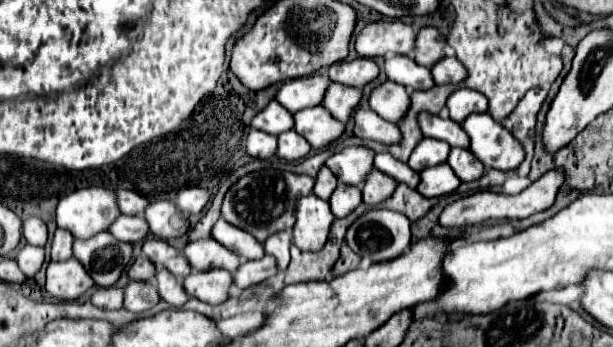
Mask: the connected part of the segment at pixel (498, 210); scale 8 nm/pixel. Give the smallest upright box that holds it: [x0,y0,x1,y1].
[440,169,566,227]

